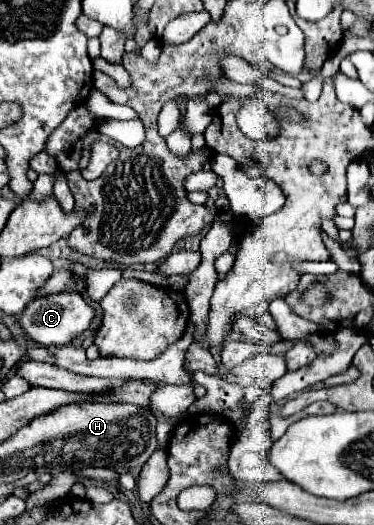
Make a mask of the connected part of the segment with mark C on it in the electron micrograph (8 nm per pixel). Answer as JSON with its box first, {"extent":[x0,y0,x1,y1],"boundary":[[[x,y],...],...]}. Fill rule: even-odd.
{"extent":[18,292,96,346],"boundary":[[[64,292],[58,296],[48,296],[48,298],[38,298],[32,300],[26,310],[20,314],[18,322],[22,326],[22,330],[40,346],[64,346],[70,344],[74,338],[78,338],[82,332],[86,332],[92,324],[92,320],[96,318],[96,310],[92,308],[90,302],[84,300],[82,294],[78,292]]]}

